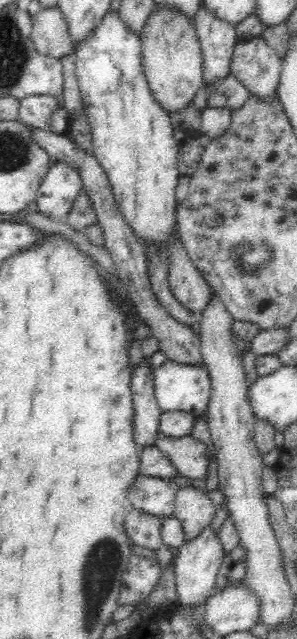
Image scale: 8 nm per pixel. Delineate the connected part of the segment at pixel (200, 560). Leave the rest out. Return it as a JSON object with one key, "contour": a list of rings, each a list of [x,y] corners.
{"contour":[[[211,523],[203,526],[193,539],[186,539],[179,547],[177,557],[173,558],[179,603],[183,603],[183,605],[204,604],[215,588],[217,573],[223,564],[225,555],[218,532],[211,526]]]}

